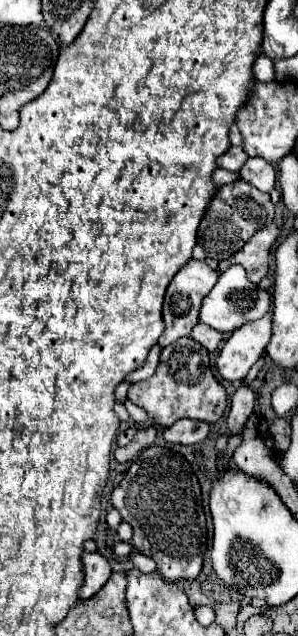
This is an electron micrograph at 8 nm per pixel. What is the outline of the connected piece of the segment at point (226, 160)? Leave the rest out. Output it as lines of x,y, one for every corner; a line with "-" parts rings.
231,146
225,154
221,154
221,156
217,158
217,166
219,166
219,168
225,168
225,170
229,170
229,172
239,172
241,166
247,162
247,158
249,158
249,156
243,152
241,146

